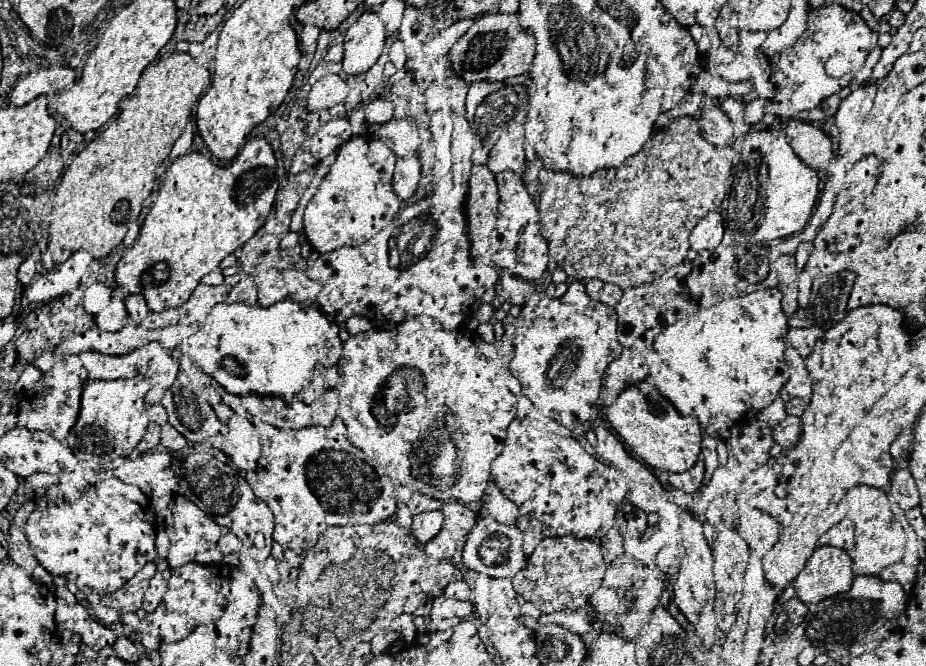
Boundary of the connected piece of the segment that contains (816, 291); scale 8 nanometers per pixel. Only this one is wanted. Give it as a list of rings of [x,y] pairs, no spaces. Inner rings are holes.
[[[841,270],[829,278],[813,282],[813,298],[803,308],[805,320],[821,330],[833,328],[847,316],[847,298],[855,284],[855,274]]]

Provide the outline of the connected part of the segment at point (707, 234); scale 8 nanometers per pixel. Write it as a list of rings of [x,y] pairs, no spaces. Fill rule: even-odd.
[[[709,212],[699,220],[699,224],[691,230],[689,244],[691,250],[695,252],[705,252],[705,250],[715,250],[721,244],[723,238],[723,224],[717,212]]]

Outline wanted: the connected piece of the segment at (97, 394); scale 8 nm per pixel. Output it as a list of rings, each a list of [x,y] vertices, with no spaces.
[[[133,376],[127,380],[99,382],[91,380],[83,388],[83,404],[79,410],[79,420],[71,428],[71,450],[79,460],[93,460],[99,464],[109,464],[115,458],[129,456],[139,440],[147,434],[149,414],[145,396],[151,390],[151,380],[145,376]]]

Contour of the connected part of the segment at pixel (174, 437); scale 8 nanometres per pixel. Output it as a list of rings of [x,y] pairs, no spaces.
[[[165,424],[163,434],[161,434],[161,446],[171,452],[179,452],[179,450],[187,448],[187,440],[177,430],[173,430],[169,424]]]

